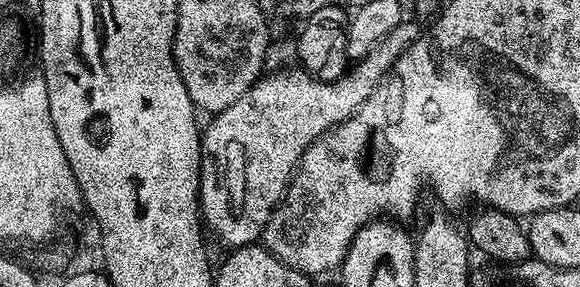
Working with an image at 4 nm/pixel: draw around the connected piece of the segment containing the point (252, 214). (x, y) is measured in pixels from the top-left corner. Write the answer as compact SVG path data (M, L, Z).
M410 22L396 26L377 46L362 59L353 61L339 80L317 80L301 66L289 66L281 71L263 75L228 110L217 113L210 125L205 125L202 137L202 173L198 187L200 215L205 231L210 232L226 247L226 250L244 248L261 241L266 224L275 208L282 203L290 177L294 175L298 161L313 140L318 140L337 124L342 124L372 94L376 86L385 81L400 56L420 35Z

